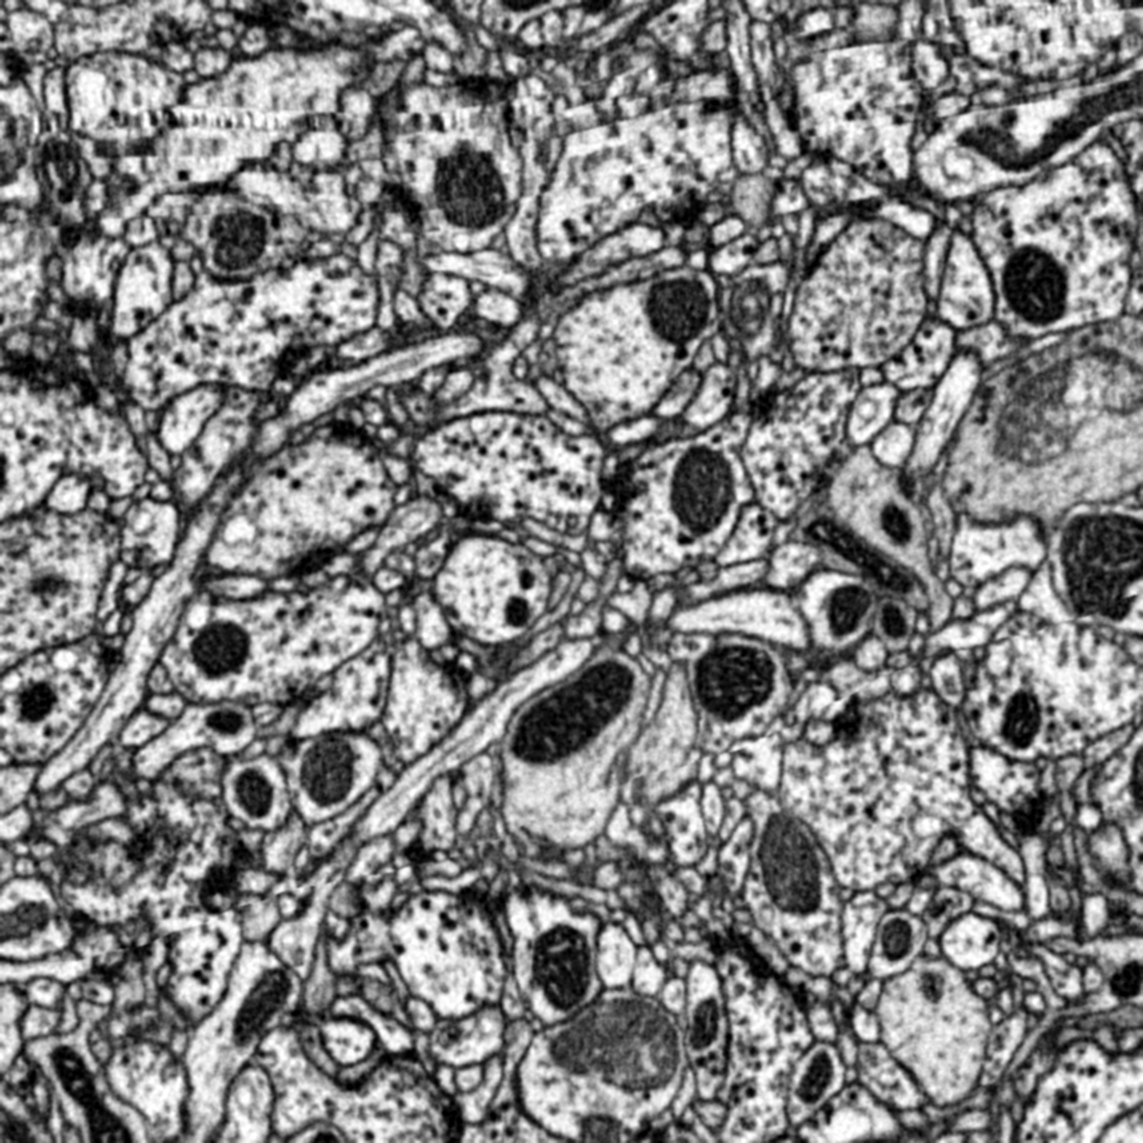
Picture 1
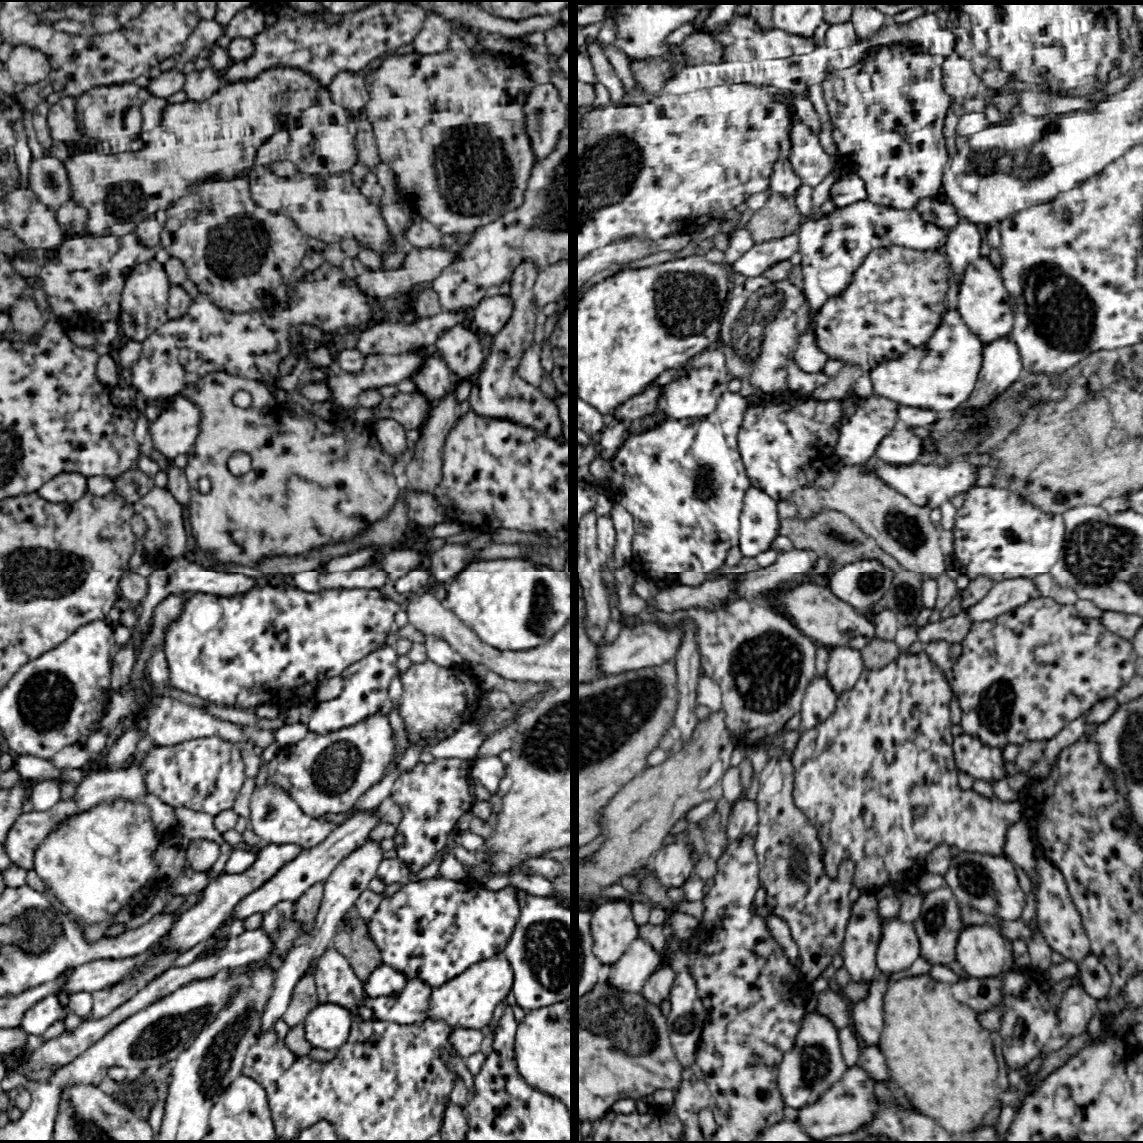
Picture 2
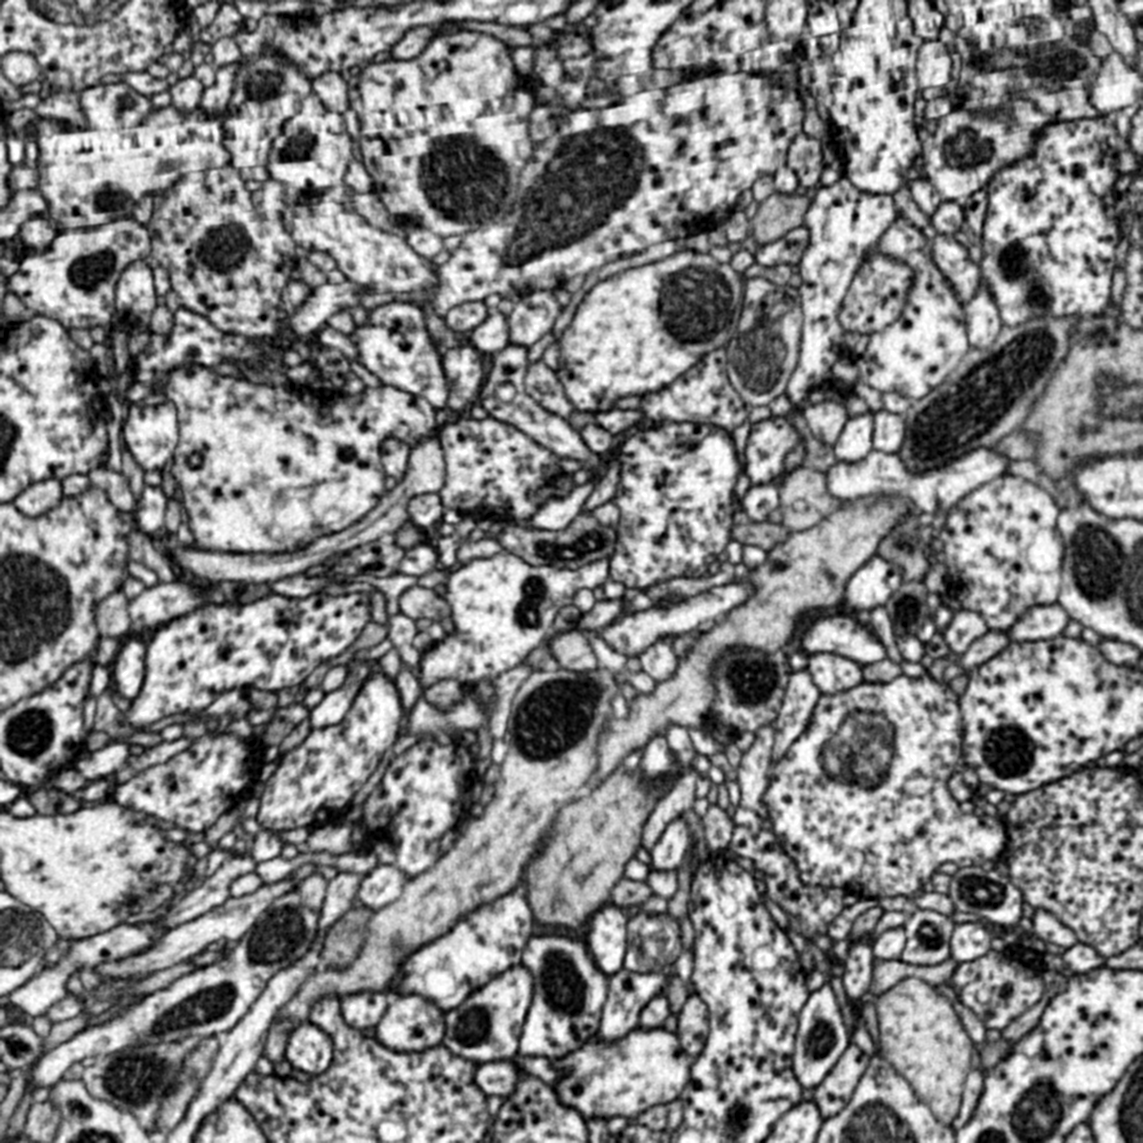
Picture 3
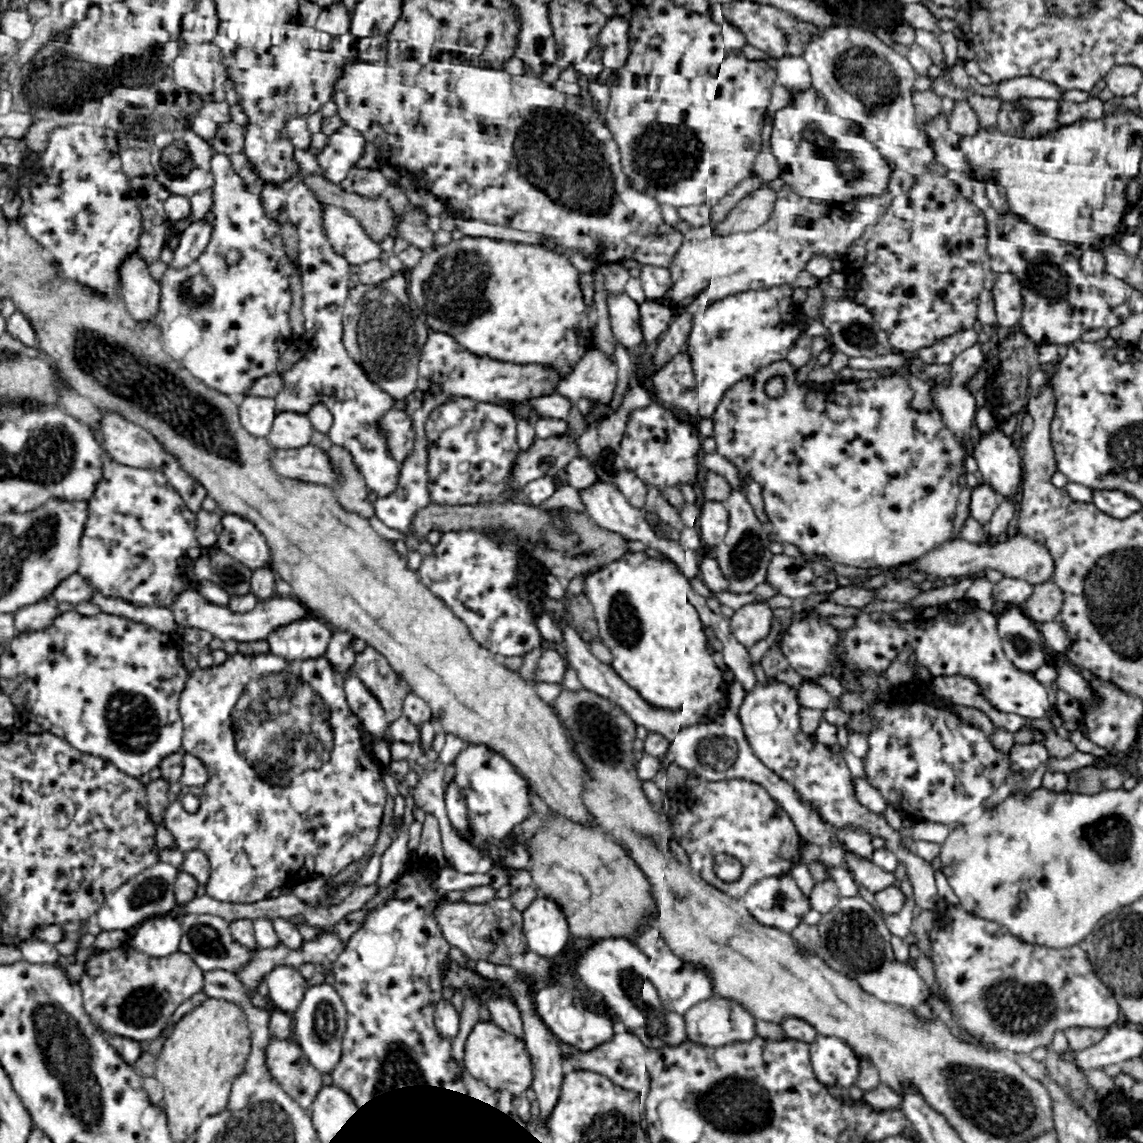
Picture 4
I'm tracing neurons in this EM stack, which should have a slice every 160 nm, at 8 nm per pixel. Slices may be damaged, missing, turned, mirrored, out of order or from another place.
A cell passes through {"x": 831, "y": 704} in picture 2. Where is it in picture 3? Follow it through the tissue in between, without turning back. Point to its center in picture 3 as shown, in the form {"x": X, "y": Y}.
{"x": 802, "y": 694}

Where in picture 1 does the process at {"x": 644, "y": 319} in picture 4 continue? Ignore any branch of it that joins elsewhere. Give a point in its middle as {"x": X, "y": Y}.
{"x": 493, "y": 305}

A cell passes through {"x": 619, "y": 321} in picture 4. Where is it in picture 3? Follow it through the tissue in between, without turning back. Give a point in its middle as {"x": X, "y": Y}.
{"x": 532, "y": 319}

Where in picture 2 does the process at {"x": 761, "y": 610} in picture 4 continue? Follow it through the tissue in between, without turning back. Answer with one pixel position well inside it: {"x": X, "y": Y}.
{"x": 564, "y": 660}

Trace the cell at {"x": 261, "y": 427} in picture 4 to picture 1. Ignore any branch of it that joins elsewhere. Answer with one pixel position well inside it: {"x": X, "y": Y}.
{"x": 893, "y": 446}

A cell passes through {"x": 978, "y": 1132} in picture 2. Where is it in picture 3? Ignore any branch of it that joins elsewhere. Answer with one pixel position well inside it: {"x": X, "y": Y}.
{"x": 974, "y": 1089}

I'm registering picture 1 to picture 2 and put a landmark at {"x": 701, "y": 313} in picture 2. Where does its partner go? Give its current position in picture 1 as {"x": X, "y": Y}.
{"x": 697, "y": 315}

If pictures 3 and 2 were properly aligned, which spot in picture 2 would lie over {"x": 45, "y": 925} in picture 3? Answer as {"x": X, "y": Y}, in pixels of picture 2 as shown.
{"x": 61, "y": 924}

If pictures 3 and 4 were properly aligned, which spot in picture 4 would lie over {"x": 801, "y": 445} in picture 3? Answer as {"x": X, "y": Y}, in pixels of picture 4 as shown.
{"x": 340, "y": 432}

